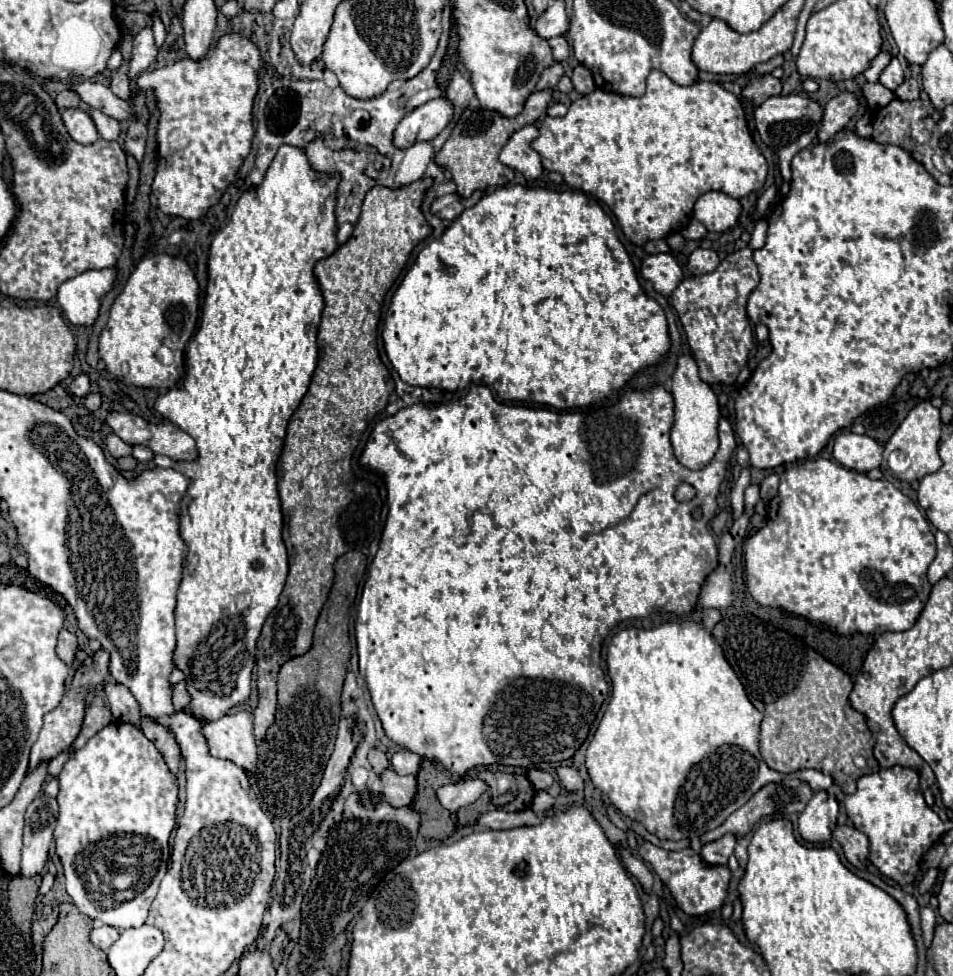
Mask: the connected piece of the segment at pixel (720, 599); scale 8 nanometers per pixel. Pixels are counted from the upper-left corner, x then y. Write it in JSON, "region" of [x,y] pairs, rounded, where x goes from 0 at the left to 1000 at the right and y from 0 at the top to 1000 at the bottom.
{"region":[[[754,578],[752,582],[741,592],[732,621],[735,623],[751,623],[760,625],[768,619],[770,607],[768,607],[768,590],[763,586],[762,580]]]}

